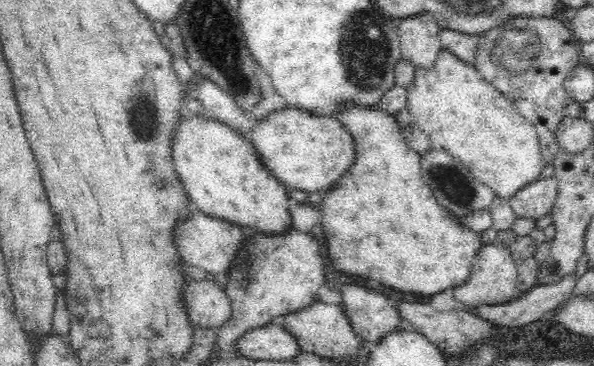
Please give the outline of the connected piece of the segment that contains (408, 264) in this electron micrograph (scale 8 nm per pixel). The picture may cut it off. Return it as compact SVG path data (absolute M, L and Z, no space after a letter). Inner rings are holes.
M348 101L348 103L344 103L342 109L338 109L338 113L336 113L335 117L336 120L340 121L340 124L348 130L350 136L352 136L352 142L354 142L354 163L346 169L346 173L344 173L338 181L334 181L328 189L323 191L323 199L319 209L322 214L320 224L323 226L325 233L325 236L322 238L323 244L325 245L324 251L328 263L332 263L329 265L330 269L336 272L342 272L342 274L356 275L356 277L362 279L373 279L374 283L378 282L386 286L386 288L395 289L397 292L402 291L402 293L420 293L420 295L434 296L445 289L454 289L457 286L463 285L470 278L472 259L474 259L476 251L482 247L480 235L470 228L466 228L465 225L462 225L459 216L456 216L455 213L446 209L435 198L430 186L421 176L420 154L405 142L403 129L400 128L394 116L377 107L368 105L362 107L361 105L356 105L353 101Z

